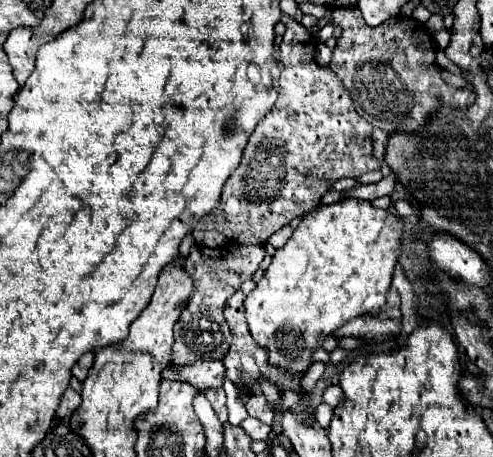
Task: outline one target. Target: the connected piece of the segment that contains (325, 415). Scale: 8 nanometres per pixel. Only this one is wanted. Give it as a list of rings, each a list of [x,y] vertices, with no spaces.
[[[321,403],[321,405],[317,407],[317,411],[315,411],[315,417],[317,417],[317,423],[319,423],[323,429],[327,429],[329,423],[331,423],[331,417],[333,417],[333,407]]]

